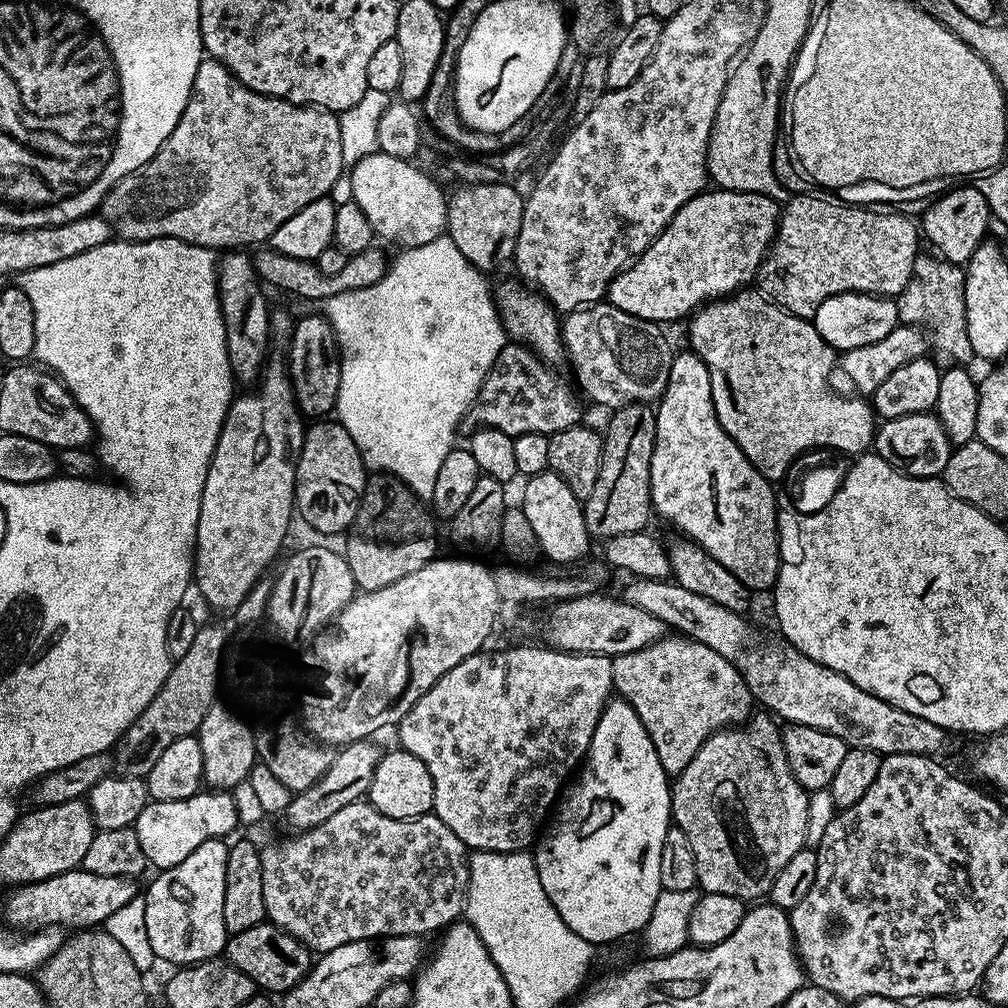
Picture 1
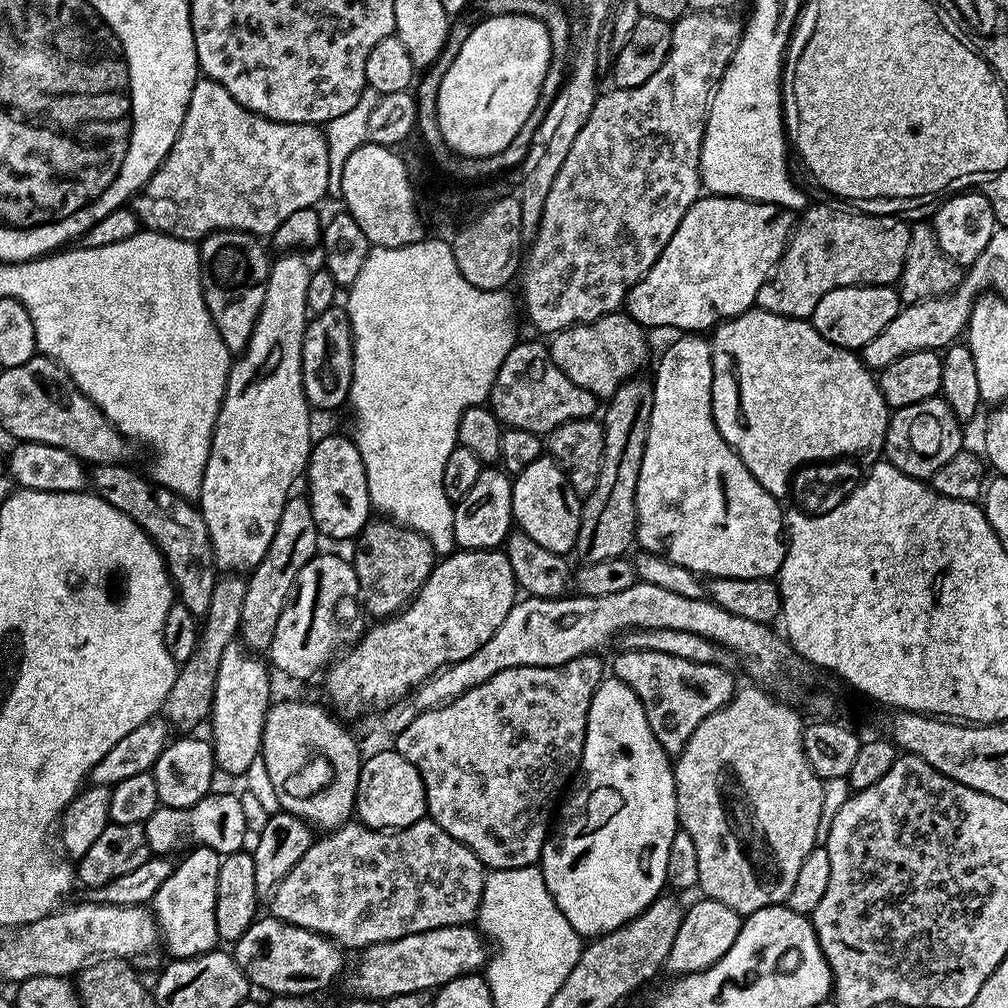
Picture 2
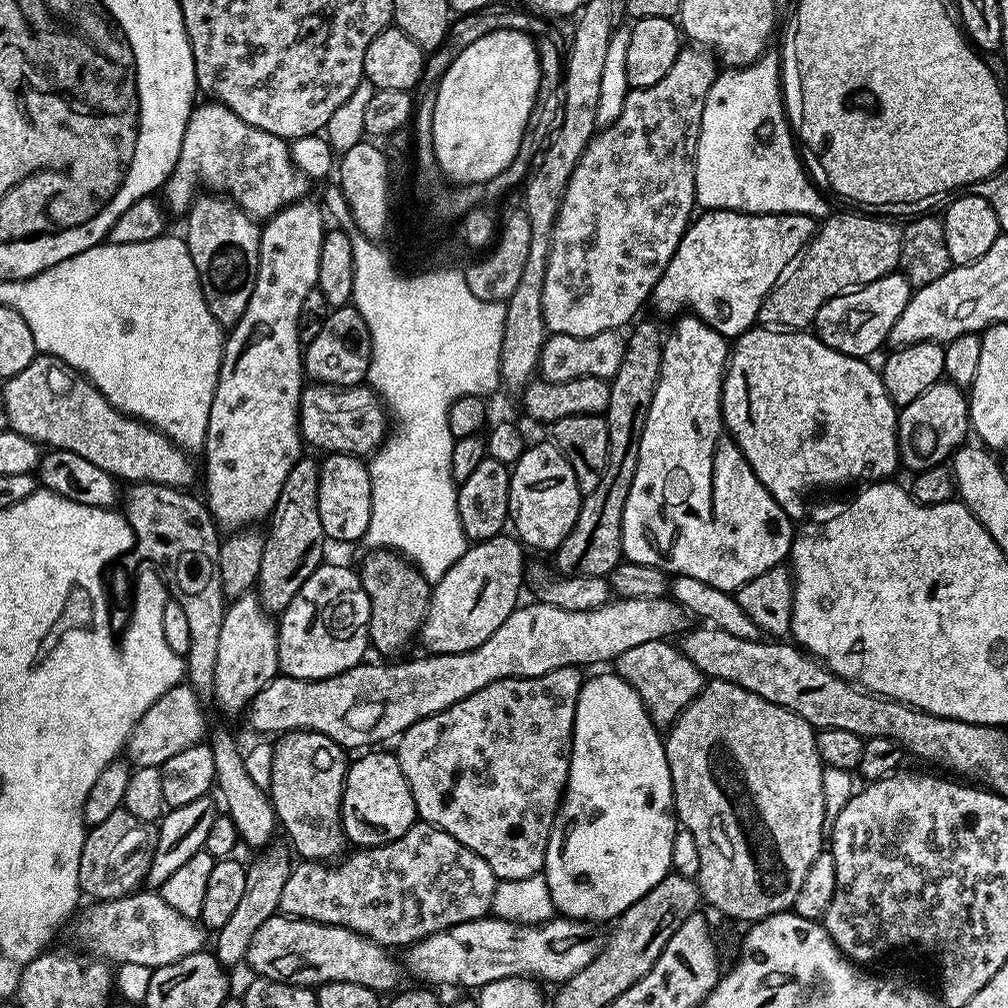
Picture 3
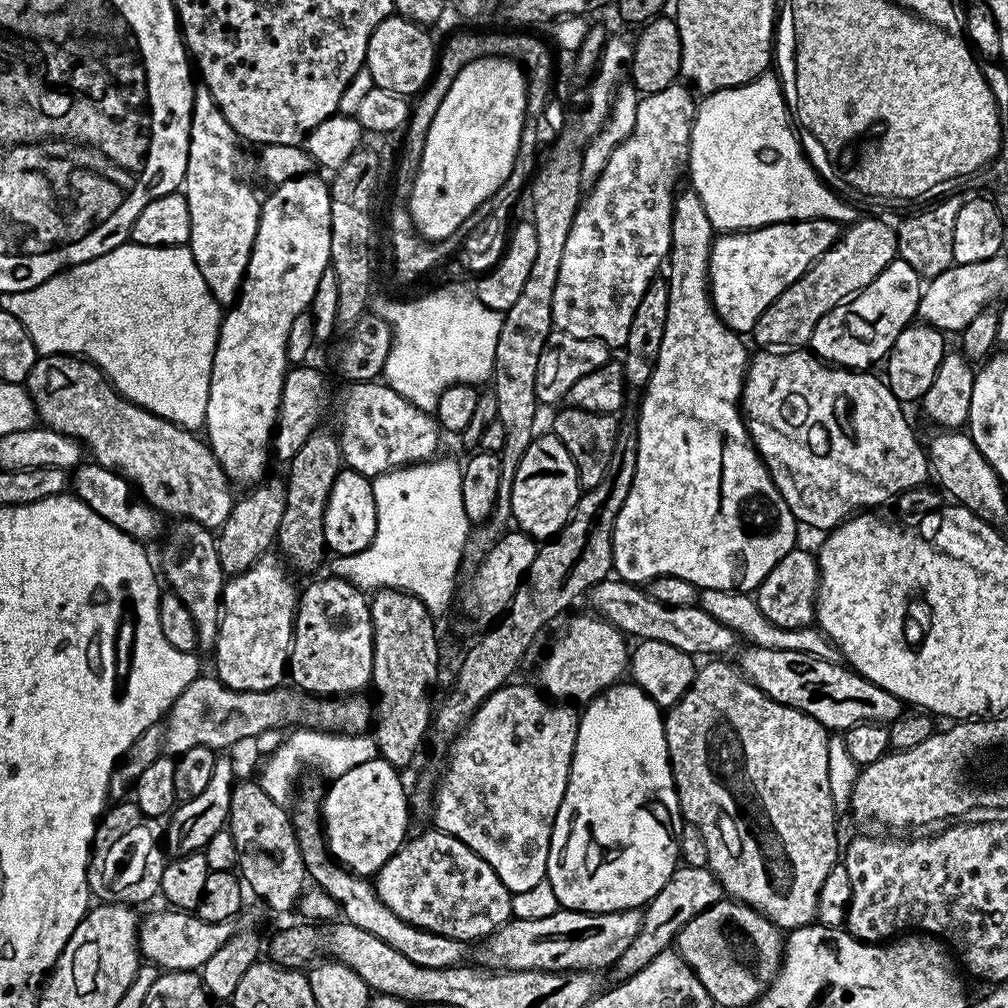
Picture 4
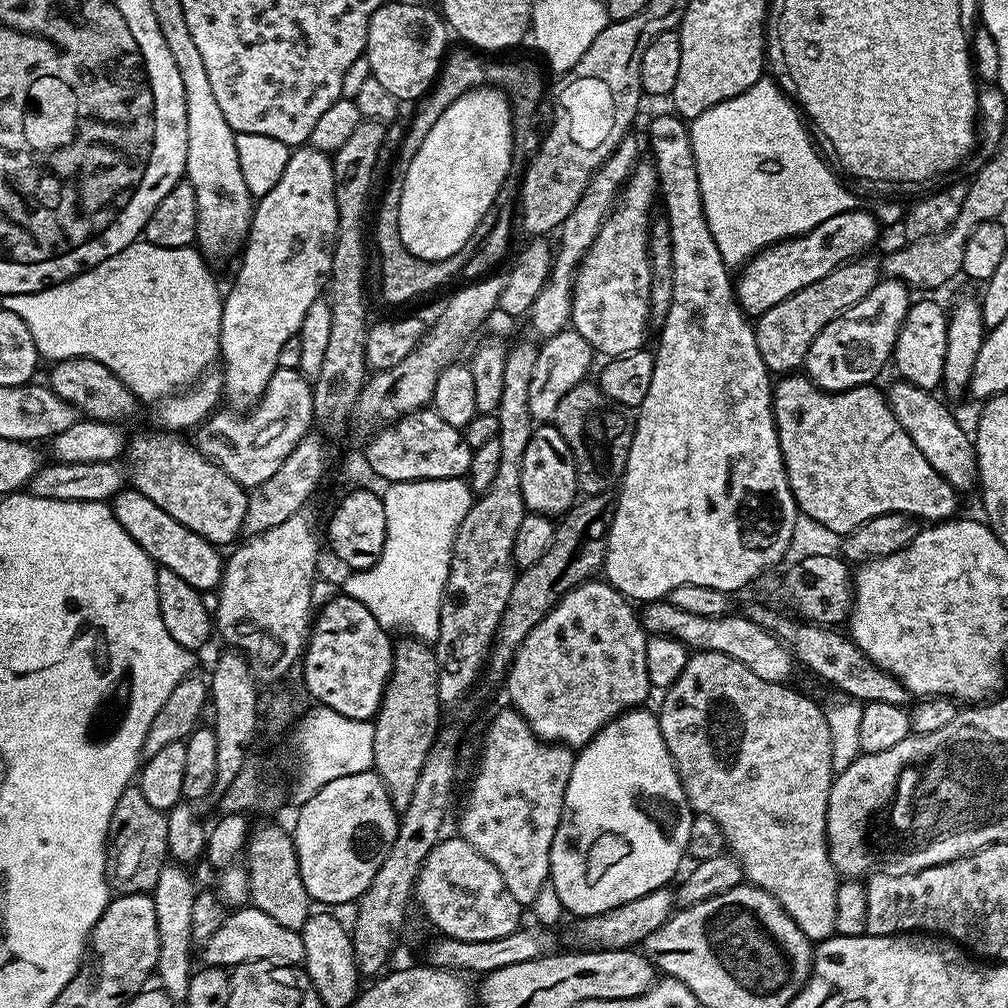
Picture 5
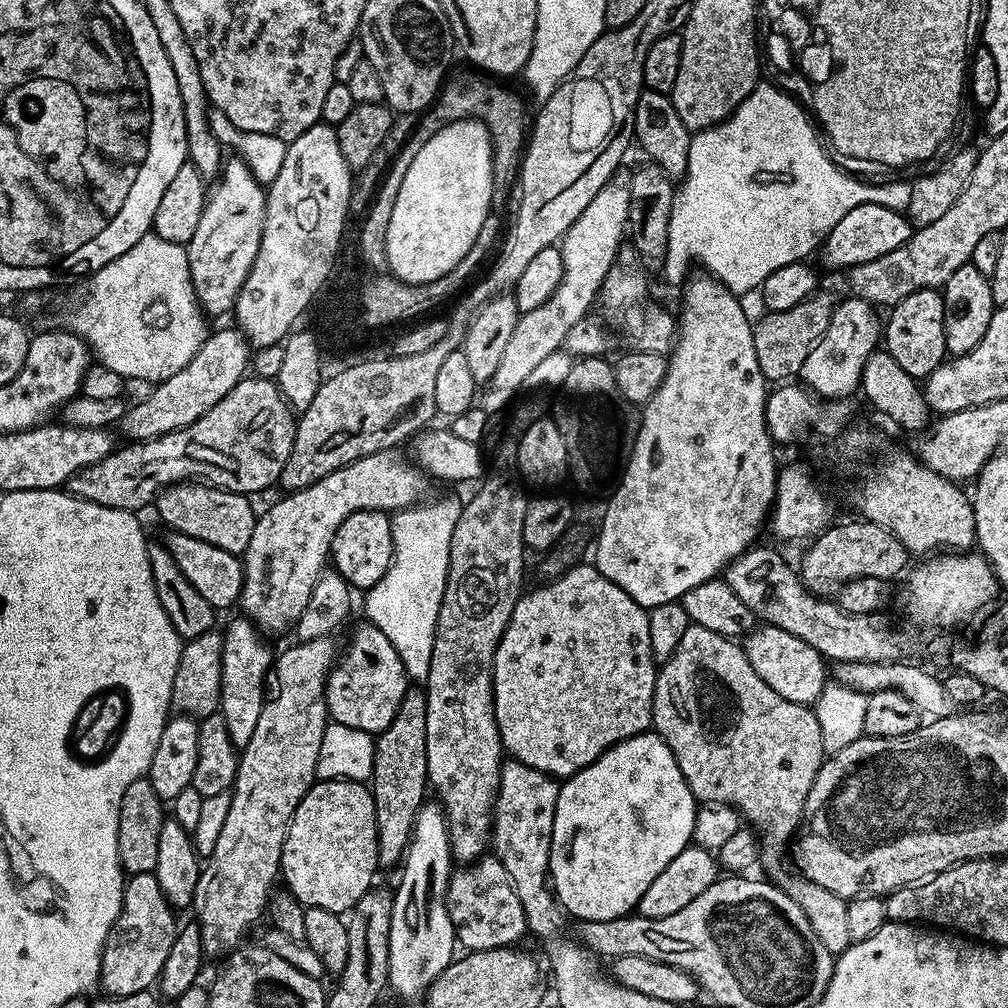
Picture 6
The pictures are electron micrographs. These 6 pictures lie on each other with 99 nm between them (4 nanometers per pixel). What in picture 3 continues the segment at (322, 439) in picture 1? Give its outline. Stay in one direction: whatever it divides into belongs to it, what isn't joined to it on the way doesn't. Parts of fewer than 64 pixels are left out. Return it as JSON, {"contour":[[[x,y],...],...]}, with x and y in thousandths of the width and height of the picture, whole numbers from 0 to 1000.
{"contour":[[[327,448],[320,455],[316,457],[315,510],[319,514],[321,531],[326,537],[360,537],[369,509],[369,479],[365,461],[348,448]]]}

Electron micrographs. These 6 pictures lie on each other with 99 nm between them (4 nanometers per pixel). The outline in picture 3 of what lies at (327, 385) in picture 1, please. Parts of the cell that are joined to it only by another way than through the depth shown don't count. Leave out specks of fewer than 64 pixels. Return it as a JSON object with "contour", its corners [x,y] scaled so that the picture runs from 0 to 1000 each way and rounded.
{"contour":[[[351,304],[330,306],[319,319],[312,339],[301,342],[300,368],[307,378],[326,381],[328,385],[352,385],[365,376],[365,364],[369,354],[367,327]]]}

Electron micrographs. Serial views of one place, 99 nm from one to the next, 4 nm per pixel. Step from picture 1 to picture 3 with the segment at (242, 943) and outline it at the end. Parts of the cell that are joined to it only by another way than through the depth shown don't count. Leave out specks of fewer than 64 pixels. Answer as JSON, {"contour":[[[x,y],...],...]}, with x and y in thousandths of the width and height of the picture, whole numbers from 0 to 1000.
{"contour":[[[273,907],[257,919],[248,933],[244,956],[254,963],[253,967],[260,972],[268,972],[271,976],[294,976],[297,980],[314,981],[319,976],[327,974],[355,974],[355,978],[363,978],[374,986],[389,986],[398,979],[399,956],[393,952],[380,937],[372,937],[367,931],[355,927],[339,919],[316,917],[311,913],[296,913],[293,909]]]}

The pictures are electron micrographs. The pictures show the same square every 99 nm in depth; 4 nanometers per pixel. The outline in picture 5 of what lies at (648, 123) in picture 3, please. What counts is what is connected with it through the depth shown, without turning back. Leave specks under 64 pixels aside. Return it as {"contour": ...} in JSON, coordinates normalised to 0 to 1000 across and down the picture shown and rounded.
{"contour":[[[635,161],[619,180],[611,201],[597,220],[589,240],[571,264],[567,280],[566,324],[599,355],[618,349],[634,349],[640,344],[639,328],[645,325],[645,260],[643,259],[643,223],[649,217],[647,205],[653,202],[651,169],[646,162]]]}

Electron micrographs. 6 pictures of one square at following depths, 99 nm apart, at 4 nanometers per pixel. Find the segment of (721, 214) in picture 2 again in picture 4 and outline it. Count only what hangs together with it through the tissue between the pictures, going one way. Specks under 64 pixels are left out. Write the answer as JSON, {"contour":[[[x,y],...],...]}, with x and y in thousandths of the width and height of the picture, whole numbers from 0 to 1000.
{"contour":[[[785,218],[741,226],[738,230],[719,230],[706,240],[702,261],[702,276],[708,308],[721,325],[735,331],[745,330],[746,324],[760,308],[788,280],[792,280],[829,242],[834,223],[828,218]]]}

